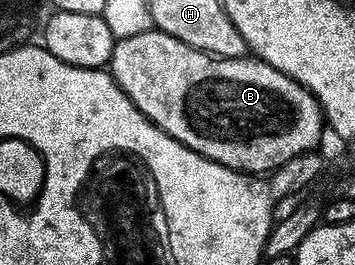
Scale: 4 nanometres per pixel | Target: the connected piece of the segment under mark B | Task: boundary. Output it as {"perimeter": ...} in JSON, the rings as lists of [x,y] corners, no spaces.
{"perimeter":[[[149,30],[134,34],[134,38],[116,41],[110,71],[116,85],[134,106],[138,106],[138,110],[142,110],[142,114],[146,114],[146,118],[150,118],[150,122],[182,142],[182,146],[235,172],[271,174],[290,162],[290,158],[313,151],[320,135],[326,132],[324,109],[314,94],[294,82],[294,78],[282,74],[282,70],[274,70],[274,66],[251,54],[238,58],[211,56],[194,46],[186,46],[186,42],[170,34]]]}

